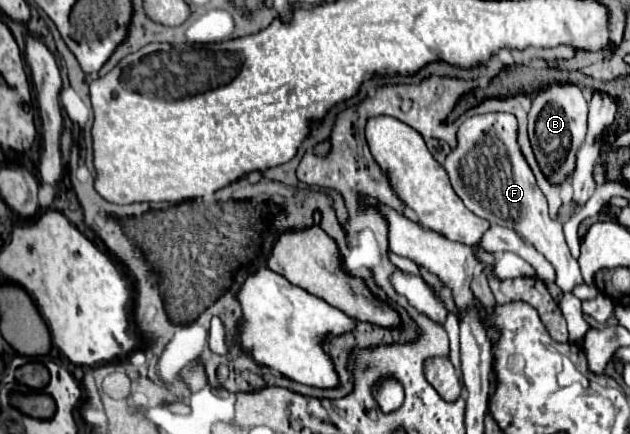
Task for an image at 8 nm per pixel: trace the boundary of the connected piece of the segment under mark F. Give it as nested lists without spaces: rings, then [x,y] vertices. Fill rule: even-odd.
[[[494,112],[464,120],[458,130],[458,146],[448,154],[444,168],[450,176],[454,192],[470,212],[488,220],[490,224],[516,230],[552,264],[556,270],[556,284],[564,294],[572,292],[578,284],[584,284],[578,260],[572,258],[566,246],[562,224],[548,216],[546,198],[536,186],[532,170],[520,154],[516,142],[516,118],[512,114]]]

